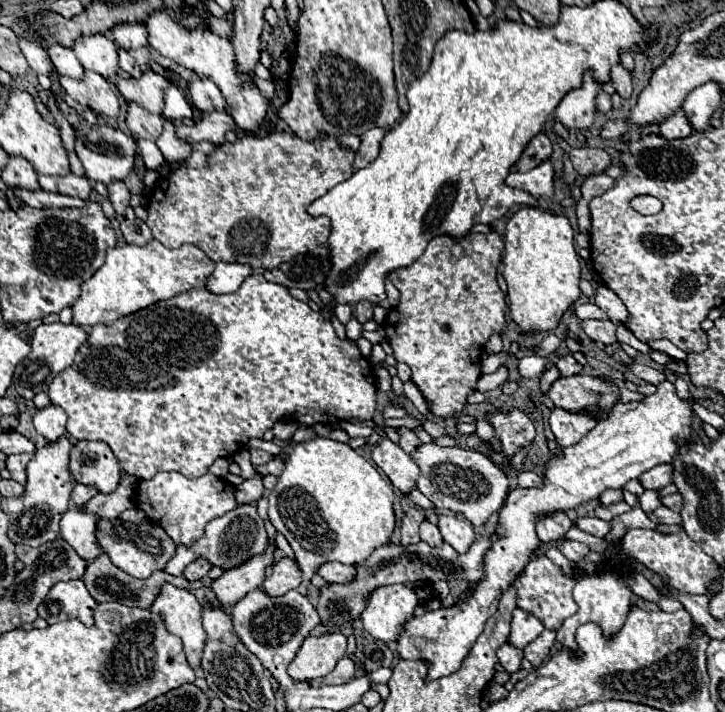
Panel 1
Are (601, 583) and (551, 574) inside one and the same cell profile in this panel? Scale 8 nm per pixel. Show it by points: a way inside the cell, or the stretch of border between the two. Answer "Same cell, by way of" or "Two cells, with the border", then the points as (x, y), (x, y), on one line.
Two cells, with the border (556, 632), (565, 619), (568, 619), (578, 611), (578, 605), (572, 594), (574, 586), (582, 578), (590, 576)

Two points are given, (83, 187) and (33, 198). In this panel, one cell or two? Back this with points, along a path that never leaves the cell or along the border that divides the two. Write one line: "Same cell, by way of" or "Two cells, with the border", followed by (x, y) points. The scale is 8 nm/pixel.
Two cells, with the border (40, 188), (51, 193), (60, 193), (61, 195), (78, 197), (79, 199), (87, 200)

